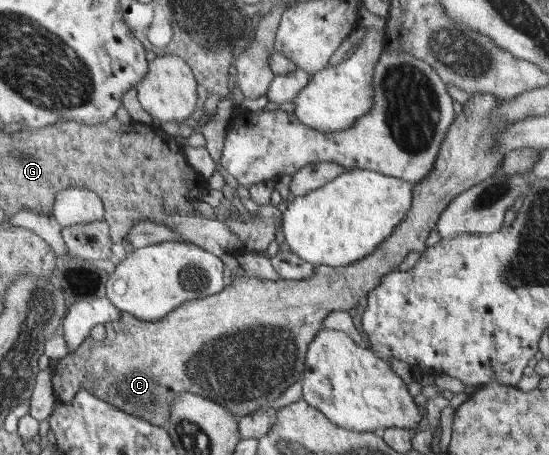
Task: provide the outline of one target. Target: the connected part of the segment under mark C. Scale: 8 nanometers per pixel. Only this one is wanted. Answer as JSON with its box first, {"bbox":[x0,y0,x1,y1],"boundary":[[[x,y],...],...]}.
{"bbox":[51,93,511,427],"boundary":[[[488,93],[471,95],[463,105],[462,113],[458,113],[457,120],[449,129],[433,171],[413,185],[412,209],[408,211],[406,219],[369,256],[342,267],[315,266],[314,273],[301,280],[280,278],[274,281],[250,274],[233,277],[230,289],[226,288],[213,296],[186,301],[160,321],[139,320],[128,312],[121,312],[120,319],[104,324],[108,335],[106,340],[95,341],[89,337],[78,349],[60,358],[51,369],[51,384],[56,399],[72,401],[75,394],[84,389],[126,413],[163,427],[169,424],[174,403],[177,403],[176,397],[180,397],[182,393],[196,393],[206,399],[218,401],[239,418],[276,401],[290,385],[304,376],[309,345],[323,328],[324,319],[333,311],[348,312],[363,303],[364,298],[378,287],[387,273],[392,269],[398,271],[398,265],[410,251],[422,254],[432,227],[437,227],[436,221],[441,219],[448,205],[463,192],[492,177],[501,167],[504,153],[497,148],[497,136],[502,127],[511,123],[495,124],[490,121],[490,114],[499,106],[499,101]]]}

